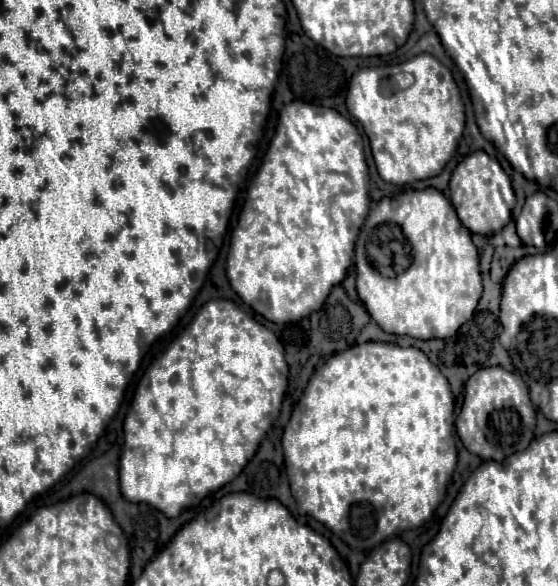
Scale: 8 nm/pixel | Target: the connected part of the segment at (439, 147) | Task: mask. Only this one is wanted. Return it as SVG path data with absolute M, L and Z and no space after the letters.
M418 54L412 60L390 66L386 70L382 68L358 70L350 80L346 106L348 112L362 124L370 140L378 174L382 176L384 182L390 184L412 184L416 180L426 180L430 176L436 176L450 160L464 132L464 104L460 100L458 86L450 70L432 54Z

